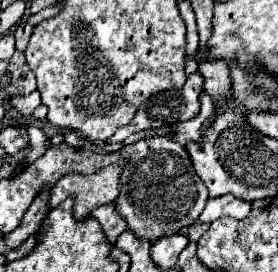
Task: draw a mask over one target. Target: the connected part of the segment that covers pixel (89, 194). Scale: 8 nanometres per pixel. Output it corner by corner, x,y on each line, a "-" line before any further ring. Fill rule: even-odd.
126,161
112,163
92,175
78,175
78,173
68,173
64,175
50,193
50,209
60,205
66,197
74,195
74,217
82,219
90,215
100,205
114,203
118,193
120,193
120,175
126,167

